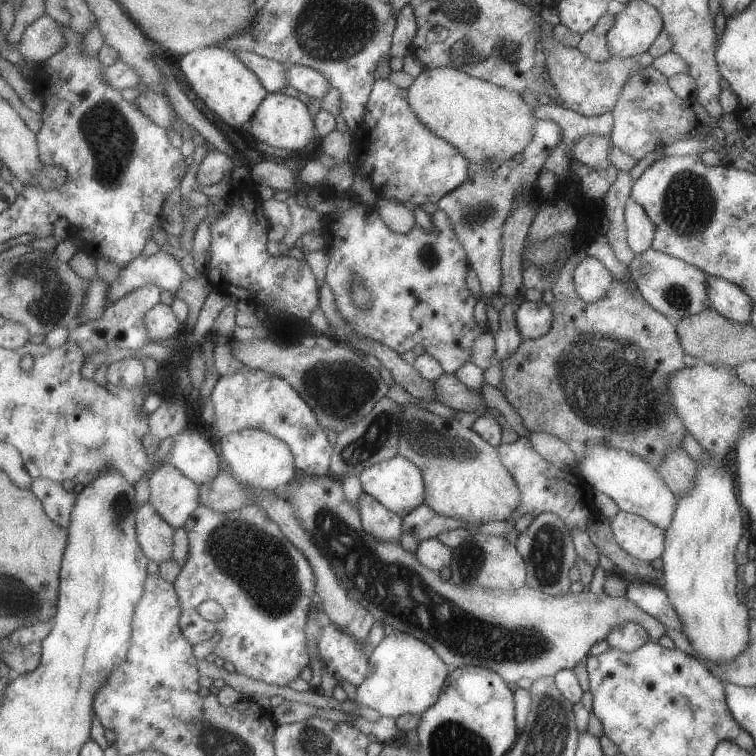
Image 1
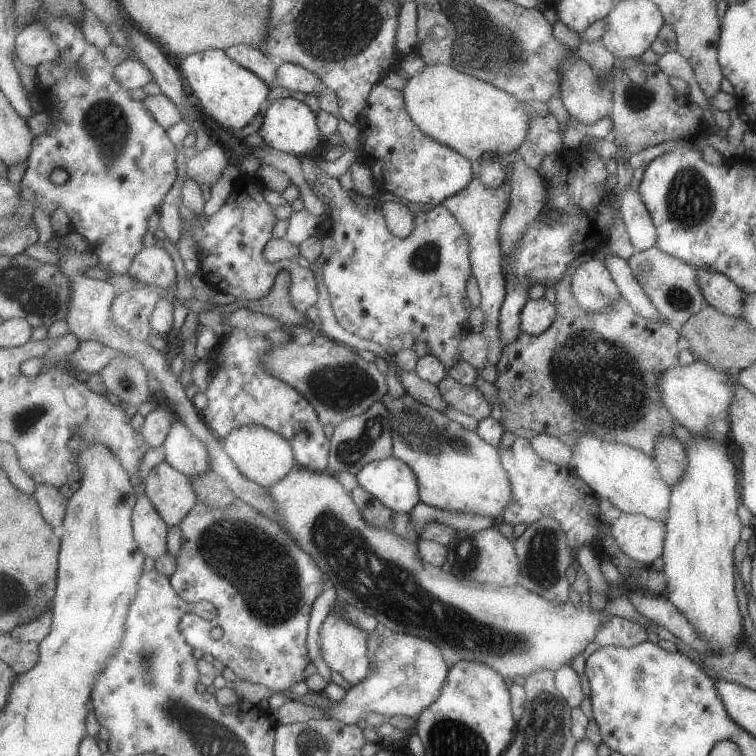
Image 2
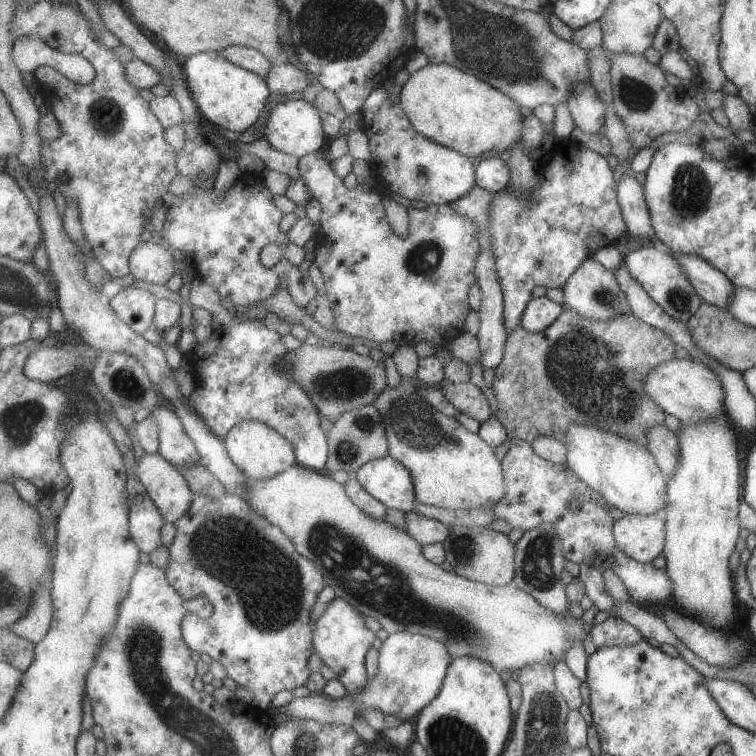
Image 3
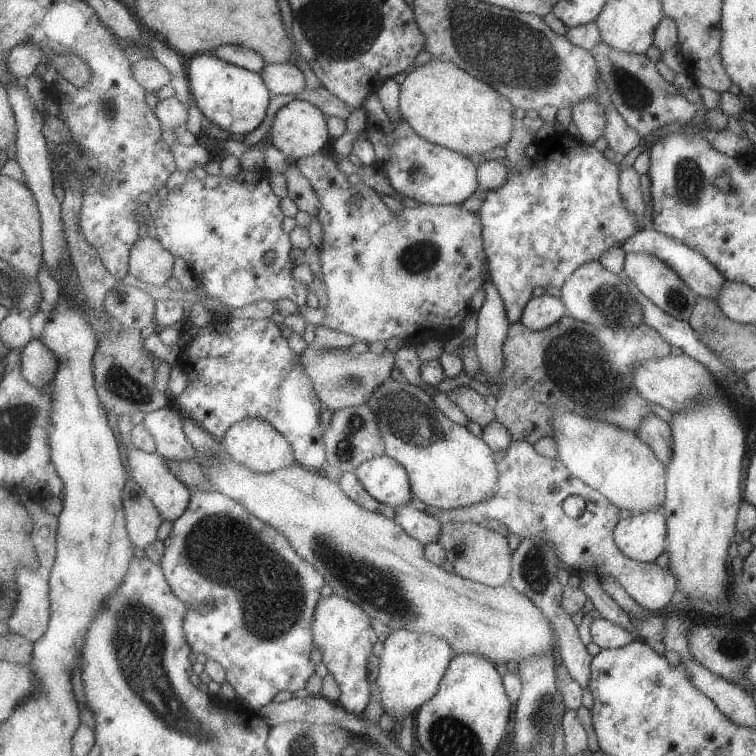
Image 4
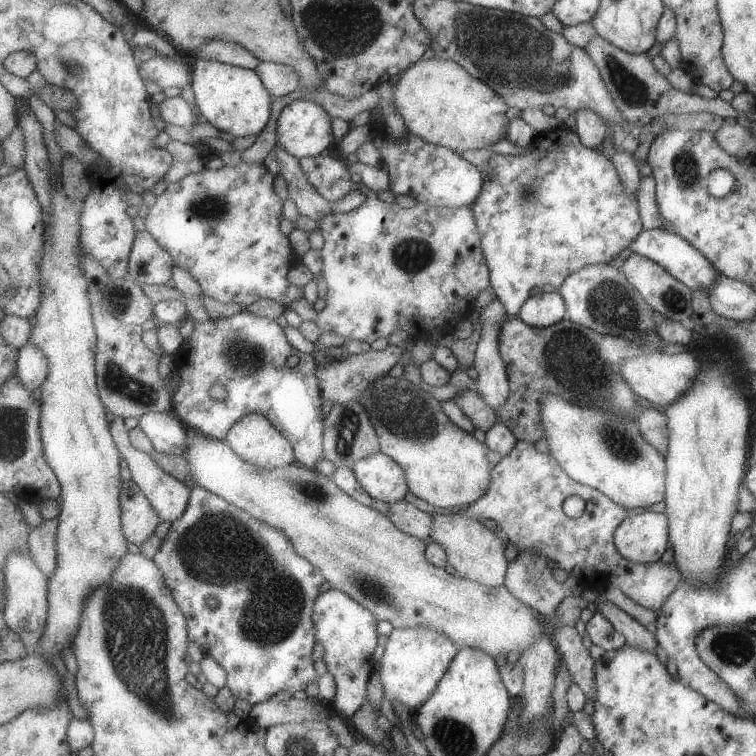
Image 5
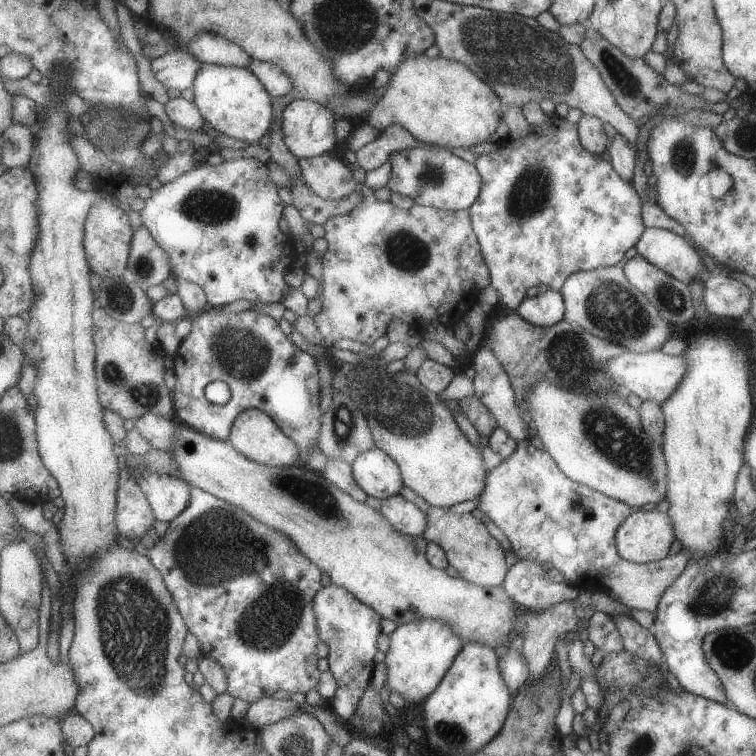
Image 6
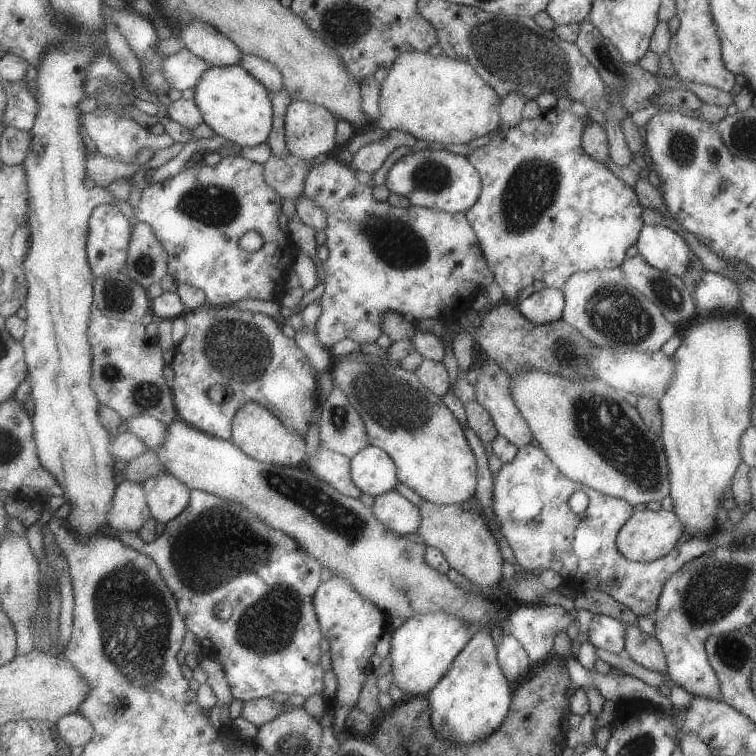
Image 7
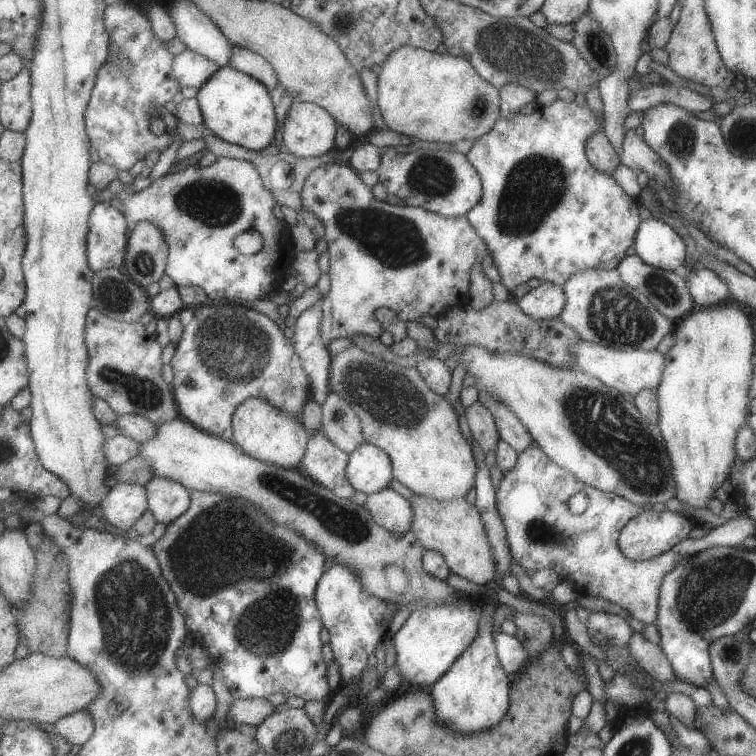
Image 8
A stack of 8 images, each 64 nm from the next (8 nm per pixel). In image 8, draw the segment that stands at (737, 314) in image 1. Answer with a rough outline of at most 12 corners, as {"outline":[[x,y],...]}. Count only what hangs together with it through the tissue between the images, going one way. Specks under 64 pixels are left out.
{"outline":[[655,217],[642,220],[635,254],[654,269],[680,272],[683,239]]}

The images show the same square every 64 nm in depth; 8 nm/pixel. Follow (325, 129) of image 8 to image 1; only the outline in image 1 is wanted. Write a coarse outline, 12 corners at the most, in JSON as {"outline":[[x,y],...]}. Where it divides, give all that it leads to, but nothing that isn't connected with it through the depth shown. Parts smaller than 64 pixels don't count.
{"outline":[[269,93],[249,134],[289,156],[319,139],[299,98]]}

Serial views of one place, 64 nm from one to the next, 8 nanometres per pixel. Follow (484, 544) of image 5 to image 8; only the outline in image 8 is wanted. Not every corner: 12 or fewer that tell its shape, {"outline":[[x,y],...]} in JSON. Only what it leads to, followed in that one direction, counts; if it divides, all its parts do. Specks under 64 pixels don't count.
{"outline":[[401,481],[412,530],[457,576],[492,584],[496,560],[478,510]]}

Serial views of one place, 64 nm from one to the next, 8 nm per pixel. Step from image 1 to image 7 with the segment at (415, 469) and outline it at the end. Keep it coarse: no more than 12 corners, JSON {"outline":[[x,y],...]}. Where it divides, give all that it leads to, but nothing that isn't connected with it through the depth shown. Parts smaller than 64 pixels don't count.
{"outline":[[369,445],[352,458],[352,477],[374,498],[399,484],[397,463]]}

